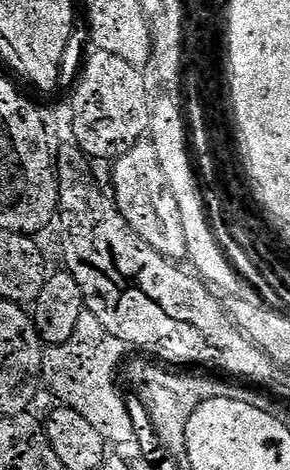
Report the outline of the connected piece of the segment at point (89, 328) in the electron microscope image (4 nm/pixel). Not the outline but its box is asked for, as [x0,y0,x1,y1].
[43,312,136,446]

